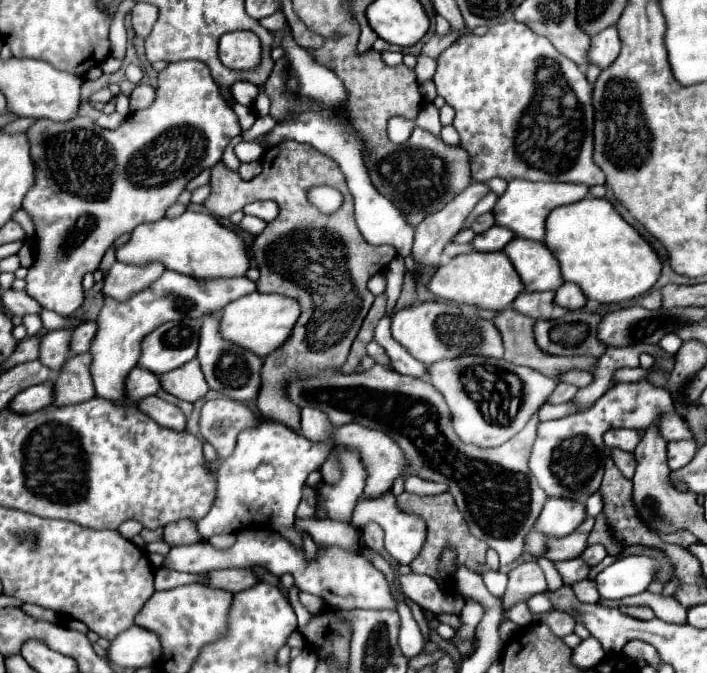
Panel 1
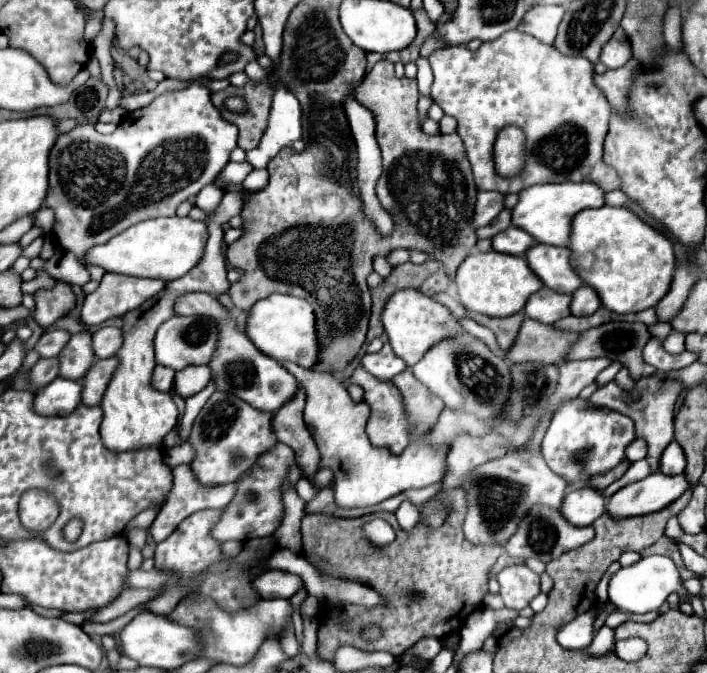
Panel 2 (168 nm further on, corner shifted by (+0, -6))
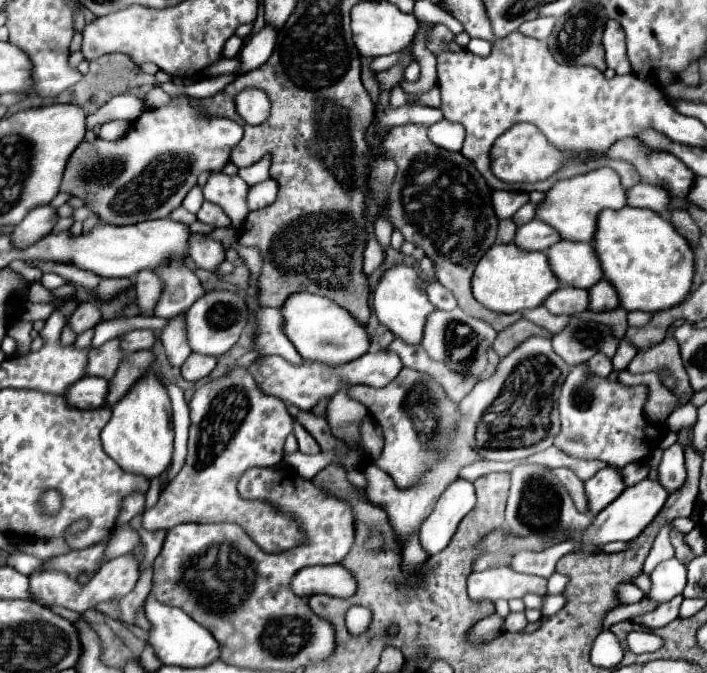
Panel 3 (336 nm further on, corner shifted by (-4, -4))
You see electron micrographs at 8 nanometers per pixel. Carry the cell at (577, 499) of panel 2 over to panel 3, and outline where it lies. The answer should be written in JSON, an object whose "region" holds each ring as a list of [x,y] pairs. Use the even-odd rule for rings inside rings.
{"region":[[[604,467],[592,479],[586,481],[586,495],[590,503],[590,513],[596,515],[606,505],[610,505],[626,489],[620,469]]]}

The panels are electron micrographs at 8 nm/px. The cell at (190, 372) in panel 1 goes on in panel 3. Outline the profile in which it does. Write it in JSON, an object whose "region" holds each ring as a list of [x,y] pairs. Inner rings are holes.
{"region":[[[192,353],[182,365],[182,377],[186,381],[198,381],[198,379],[208,377],[214,367],[216,367],[216,357]]]}

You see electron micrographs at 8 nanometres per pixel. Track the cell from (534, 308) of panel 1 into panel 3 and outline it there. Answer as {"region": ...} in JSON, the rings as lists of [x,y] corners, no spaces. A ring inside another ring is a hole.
{"region":[[[562,285],[554,291],[546,301],[544,307],[554,315],[576,315],[588,309],[588,291],[578,287]]]}

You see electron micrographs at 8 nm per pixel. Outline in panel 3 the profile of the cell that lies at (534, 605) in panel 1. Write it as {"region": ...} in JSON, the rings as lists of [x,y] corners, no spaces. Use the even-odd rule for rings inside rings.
{"region":[[[548,595],[546,601],[544,601],[542,613],[544,613],[546,617],[550,617],[550,615],[558,613],[558,611],[562,609],[562,605],[566,605],[566,597],[564,597],[564,595]]]}

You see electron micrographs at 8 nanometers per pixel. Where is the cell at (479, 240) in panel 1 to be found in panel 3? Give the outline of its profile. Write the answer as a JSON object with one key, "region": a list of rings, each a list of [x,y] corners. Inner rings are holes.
{"region":[[[532,219],[530,223],[518,227],[514,243],[518,247],[524,247],[526,251],[546,251],[560,239],[562,237],[554,227],[550,227],[548,223],[540,221],[540,219]]]}

